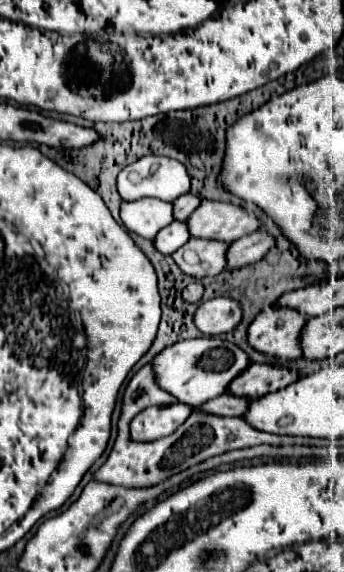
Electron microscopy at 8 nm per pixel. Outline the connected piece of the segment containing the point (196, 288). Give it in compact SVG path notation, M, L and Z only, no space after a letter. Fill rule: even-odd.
M190 283L184 291L182 291L182 297L184 297L184 301L190 301L190 303L196 303L196 301L200 301L202 299L202 295L204 295L204 285L202 283Z

